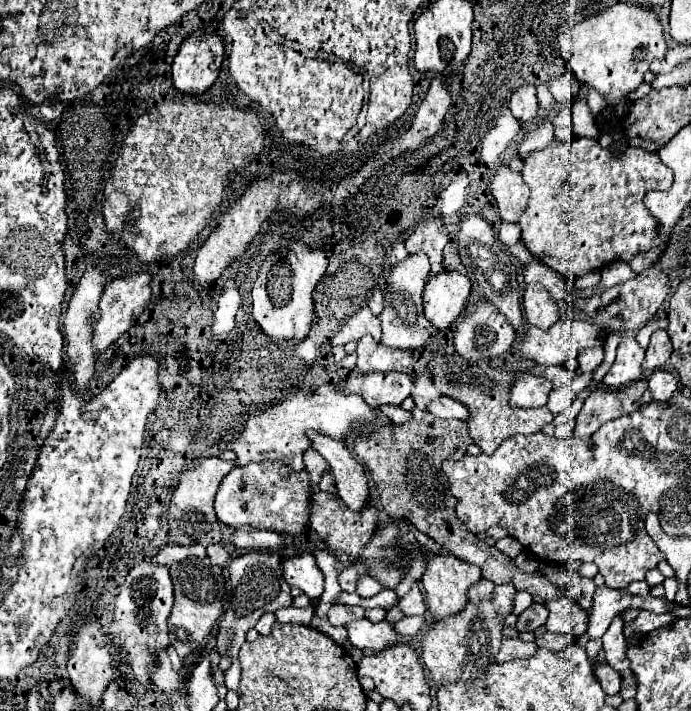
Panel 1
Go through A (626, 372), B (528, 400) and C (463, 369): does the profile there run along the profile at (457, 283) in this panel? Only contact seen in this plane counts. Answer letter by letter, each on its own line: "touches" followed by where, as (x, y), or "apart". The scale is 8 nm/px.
A: apart
B: apart
C: apart

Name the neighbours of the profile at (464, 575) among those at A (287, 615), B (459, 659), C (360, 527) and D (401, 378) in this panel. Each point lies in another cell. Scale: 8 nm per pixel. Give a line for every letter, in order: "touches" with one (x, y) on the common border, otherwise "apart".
A: apart
B: touches (452, 614)
C: apart
D: apart

